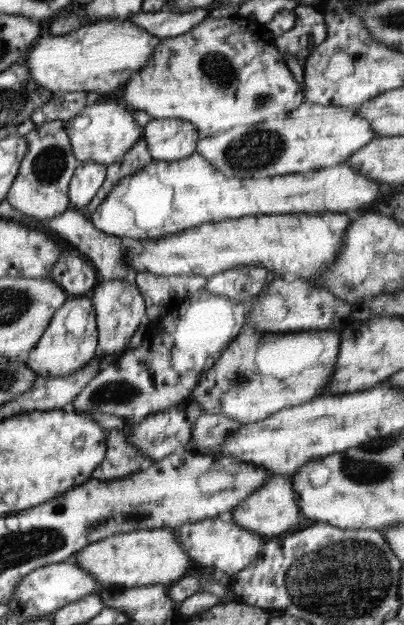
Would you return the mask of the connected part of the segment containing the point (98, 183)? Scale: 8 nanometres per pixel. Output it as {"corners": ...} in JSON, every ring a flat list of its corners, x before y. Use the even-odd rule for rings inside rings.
{"corners":[[82,161,70,182,70,199,79,210,97,200,97,194,105,184,106,165]]}

